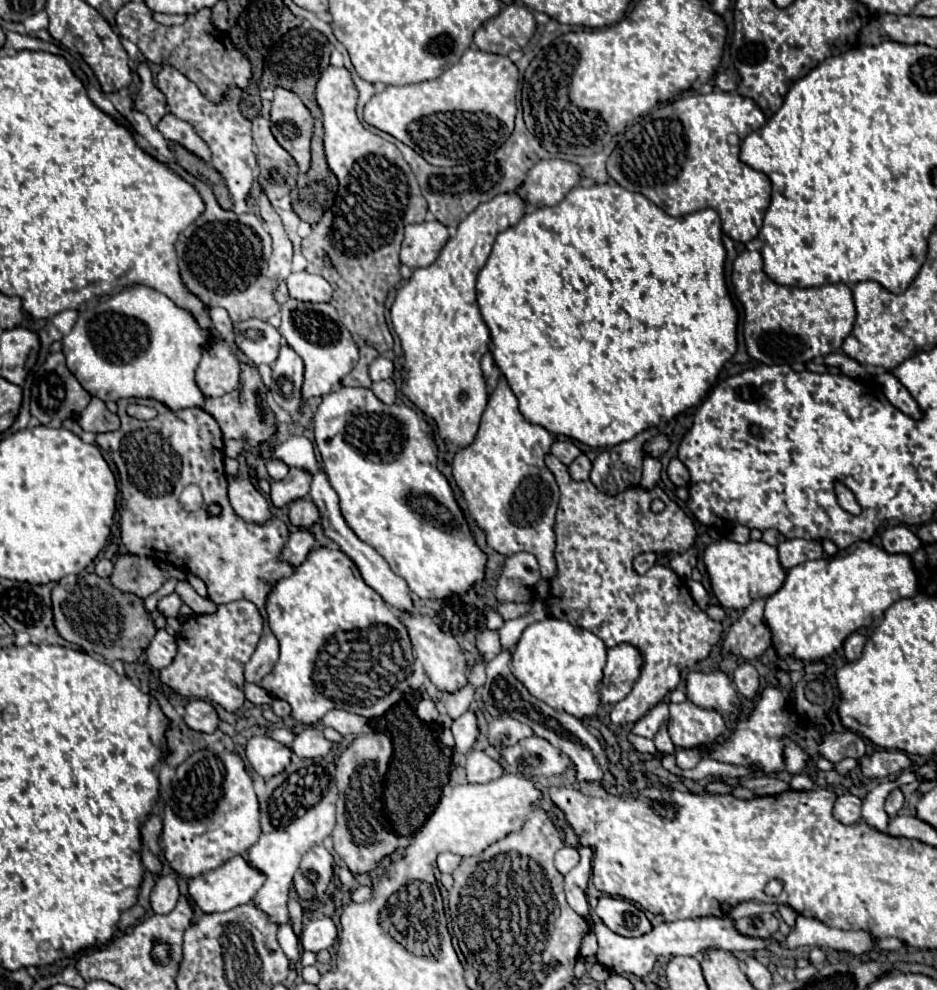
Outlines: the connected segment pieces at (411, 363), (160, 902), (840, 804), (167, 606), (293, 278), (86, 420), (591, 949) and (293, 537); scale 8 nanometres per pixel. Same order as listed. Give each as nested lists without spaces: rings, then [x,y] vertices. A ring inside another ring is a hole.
[[[517,191],[495,195],[491,201],[477,205],[459,223],[455,237],[447,241],[439,259],[429,267],[413,269],[411,279],[405,281],[405,285],[397,291],[395,303],[391,307],[391,321],[393,321],[395,333],[401,339],[401,347],[405,353],[401,391],[403,395],[409,397],[409,401],[417,409],[421,409],[425,415],[435,419],[443,441],[453,443],[457,447],[465,447],[475,439],[481,415],[487,405],[487,385],[481,373],[481,357],[489,351],[491,333],[485,321],[481,319],[479,305],[477,305],[477,291],[475,291],[477,275],[491,253],[497,233],[517,225],[521,217],[525,215],[525,207],[527,207],[525,197],[519,195]]]
[[[171,871],[169,875],[165,875],[157,881],[157,885],[151,893],[151,907],[155,913],[165,915],[175,907],[175,903],[179,899],[179,879],[181,879],[181,875]]]
[[[851,793],[839,795],[833,807],[833,817],[845,825],[859,823],[861,821],[861,799]]]
[[[171,593],[171,595],[167,595],[167,597],[163,597],[163,599],[159,601],[157,609],[159,609],[163,615],[167,615],[167,617],[177,617],[181,605],[183,605],[181,597],[179,597],[177,593]]]
[[[307,271],[289,275],[287,287],[293,299],[309,301],[309,303],[329,303],[333,295],[331,285],[321,275],[311,275]]]
[[[93,397],[91,403],[87,405],[87,409],[81,413],[79,425],[91,433],[107,433],[107,431],[115,431],[119,427],[119,417],[115,413],[111,413],[101,399]]]
[[[589,932],[582,940],[580,954],[584,957],[595,955],[598,950],[598,942],[595,935]]]
[[[297,529],[289,535],[289,541],[281,553],[281,557],[291,565],[301,565],[307,559],[307,553],[311,551],[315,543],[315,537],[309,529]]]

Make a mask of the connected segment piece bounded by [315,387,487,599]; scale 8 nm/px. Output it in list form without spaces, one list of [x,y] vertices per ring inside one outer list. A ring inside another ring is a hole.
[[[339,387],[323,397],[315,413],[315,443],[321,451],[325,473],[339,495],[341,513],[353,533],[383,555],[389,567],[407,581],[421,599],[467,595],[485,577],[487,553],[477,545],[455,493],[437,469],[437,443],[433,427],[409,405],[385,405],[371,389]]]

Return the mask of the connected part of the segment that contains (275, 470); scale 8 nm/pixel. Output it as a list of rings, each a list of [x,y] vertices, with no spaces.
[[[269,461],[267,471],[269,471],[269,475],[273,479],[285,479],[285,475],[289,473],[289,467],[285,463],[281,463],[281,461]]]

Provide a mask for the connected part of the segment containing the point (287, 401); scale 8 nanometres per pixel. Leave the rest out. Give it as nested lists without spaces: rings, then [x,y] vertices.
[[[287,345],[281,347],[279,359],[273,363],[271,393],[275,403],[289,415],[301,413],[301,383],[303,383],[303,359]]]

